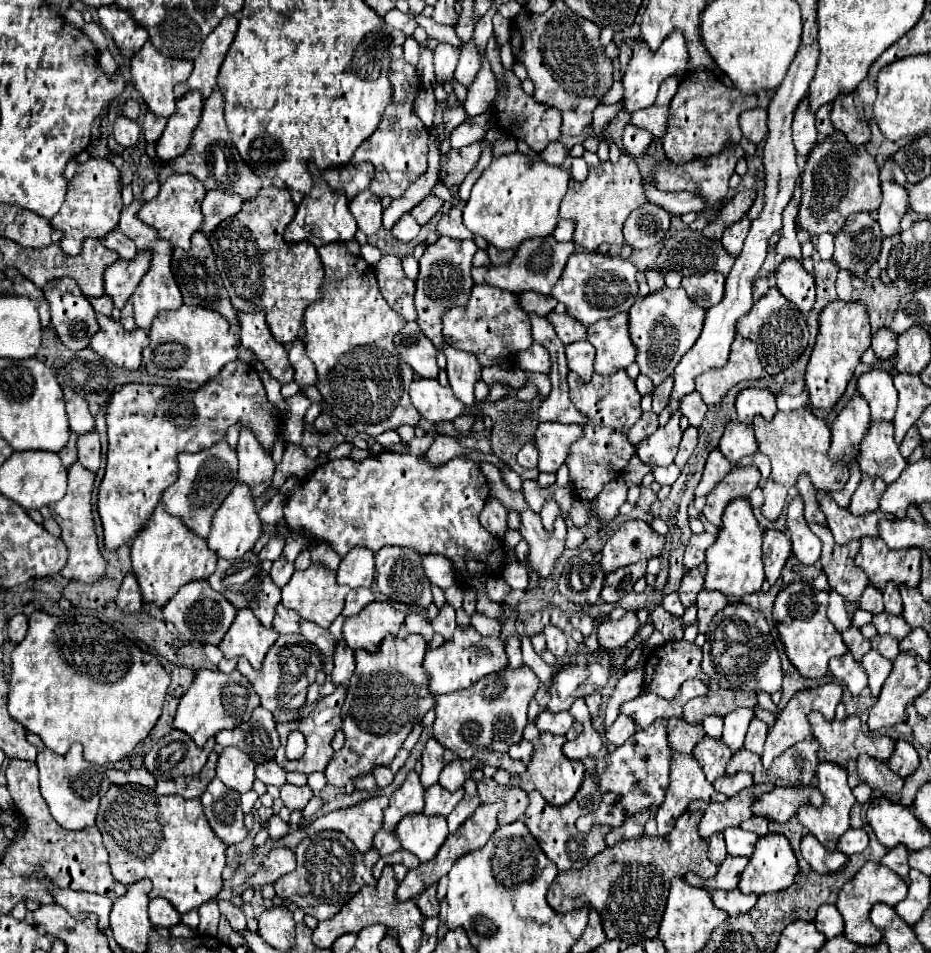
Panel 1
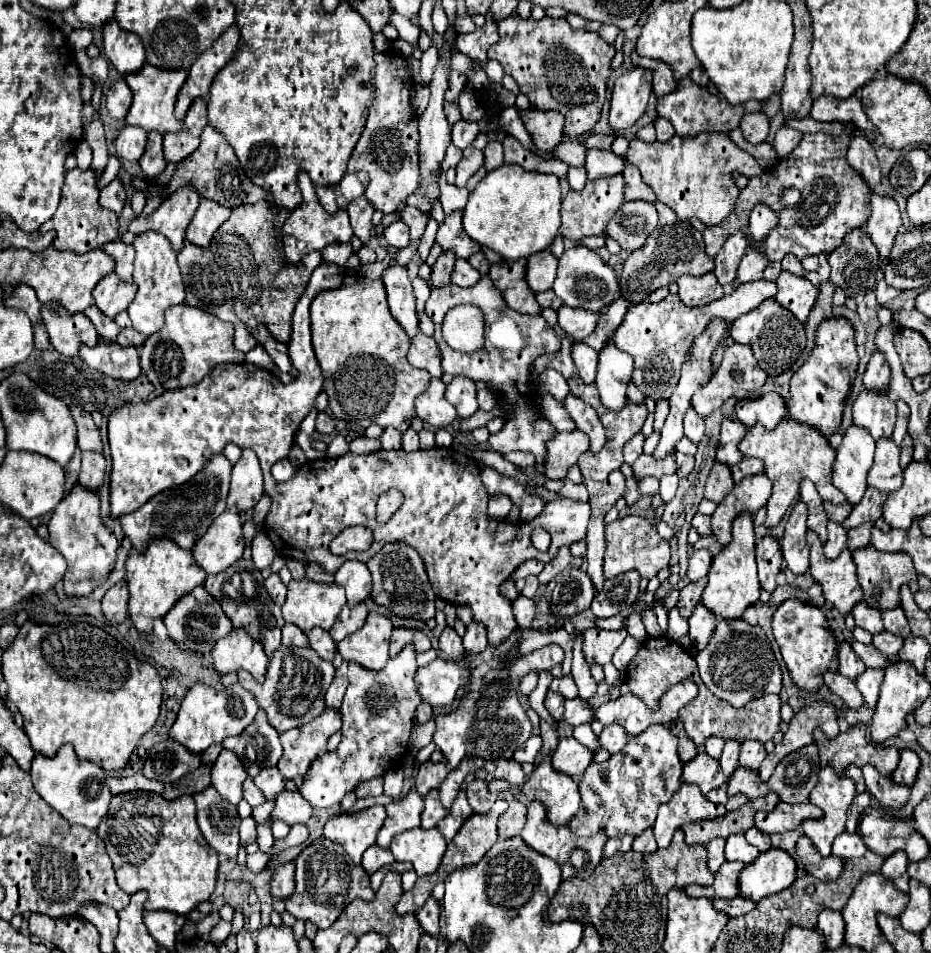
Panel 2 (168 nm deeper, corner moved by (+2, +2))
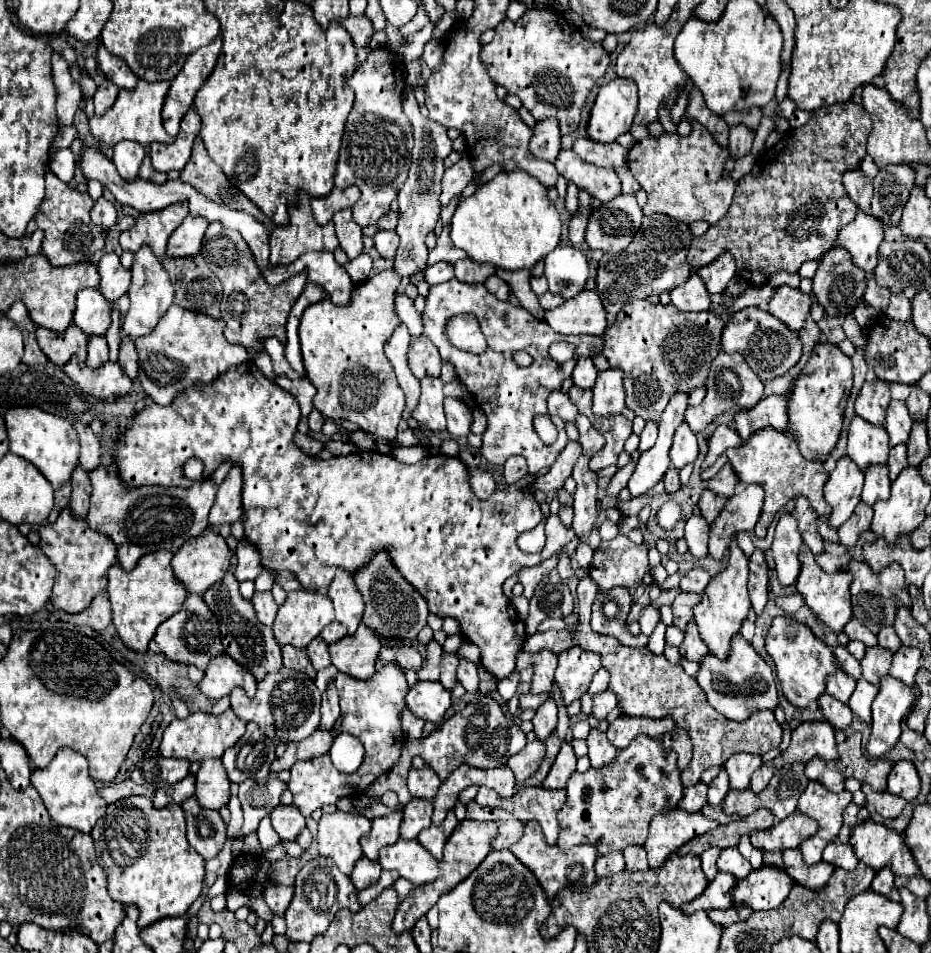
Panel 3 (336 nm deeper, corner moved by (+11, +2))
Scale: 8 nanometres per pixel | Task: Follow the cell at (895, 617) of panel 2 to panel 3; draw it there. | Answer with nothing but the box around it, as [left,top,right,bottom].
[878,627,900,651]

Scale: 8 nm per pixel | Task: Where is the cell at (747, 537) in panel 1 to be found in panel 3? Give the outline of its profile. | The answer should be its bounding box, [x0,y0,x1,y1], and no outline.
[694,537,750,659]

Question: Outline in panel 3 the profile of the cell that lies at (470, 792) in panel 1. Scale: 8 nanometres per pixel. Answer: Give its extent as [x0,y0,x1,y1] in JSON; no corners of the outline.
[418,825,448,861]

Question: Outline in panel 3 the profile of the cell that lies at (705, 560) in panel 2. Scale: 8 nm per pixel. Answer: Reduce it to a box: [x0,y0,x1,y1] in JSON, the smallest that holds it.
[680,569,710,593]

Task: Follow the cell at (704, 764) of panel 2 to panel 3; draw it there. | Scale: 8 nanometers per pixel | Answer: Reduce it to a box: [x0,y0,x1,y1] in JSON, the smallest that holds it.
[678,781,706,811]

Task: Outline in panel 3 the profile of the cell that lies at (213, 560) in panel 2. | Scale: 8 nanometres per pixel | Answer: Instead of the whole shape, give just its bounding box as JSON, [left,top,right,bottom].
[172,529,232,595]

